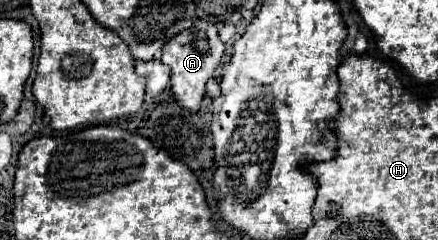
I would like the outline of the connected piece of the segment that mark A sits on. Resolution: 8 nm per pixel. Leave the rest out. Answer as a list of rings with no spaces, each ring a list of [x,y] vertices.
[[[194,20],[188,30],[180,32],[170,42],[166,42],[160,60],[172,68],[172,92],[178,104],[182,104],[182,108],[190,108],[192,112],[200,110],[200,102],[206,92],[206,82],[214,76],[222,58],[224,58],[224,44],[218,36],[216,26],[206,20]]]

